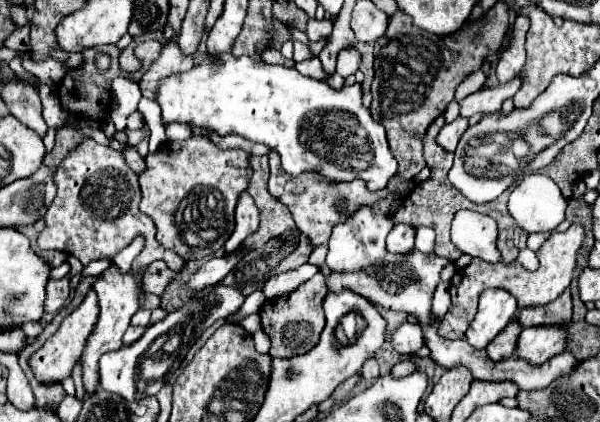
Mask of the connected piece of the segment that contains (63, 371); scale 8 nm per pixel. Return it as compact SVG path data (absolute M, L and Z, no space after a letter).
M89 290L89 294L85 296L85 300L81 302L81 306L61 322L59 330L57 330L35 354L29 356L29 366L31 366L35 378L37 378L41 384L63 382L63 380L71 374L73 366L77 364L77 360L79 360L79 356L81 356L81 352L83 352L83 346L85 346L85 342L87 342L87 336L89 336L89 334L93 332L93 328L95 328L97 318L99 318L97 294L95 294L95 290Z

